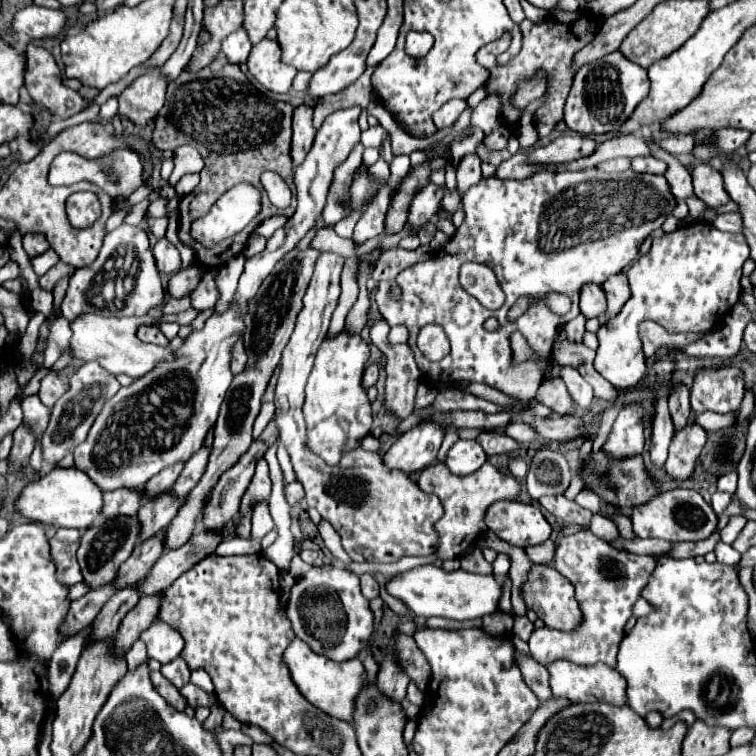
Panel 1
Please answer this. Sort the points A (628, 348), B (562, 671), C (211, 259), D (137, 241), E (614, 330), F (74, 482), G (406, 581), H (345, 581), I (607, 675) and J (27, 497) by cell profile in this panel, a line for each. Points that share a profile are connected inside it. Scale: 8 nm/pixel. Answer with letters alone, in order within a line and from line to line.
A E
B I
C
D
F J
G
H

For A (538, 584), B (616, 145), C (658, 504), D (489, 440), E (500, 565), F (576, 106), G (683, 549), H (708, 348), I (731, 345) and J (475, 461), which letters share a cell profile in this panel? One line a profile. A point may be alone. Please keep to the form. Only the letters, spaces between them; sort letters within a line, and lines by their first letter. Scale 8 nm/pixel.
A
B
C
D
E
F
G
H I
J

